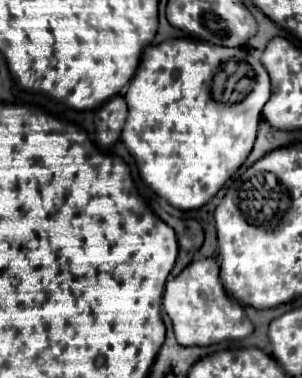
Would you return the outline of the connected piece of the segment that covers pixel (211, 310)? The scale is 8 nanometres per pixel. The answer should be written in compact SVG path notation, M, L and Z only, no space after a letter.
M215 258L195 260L179 276L169 280L163 294L163 308L173 322L175 338L181 346L209 346L221 340L241 340L253 332L251 322L241 322L245 316L243 306L223 290Z

